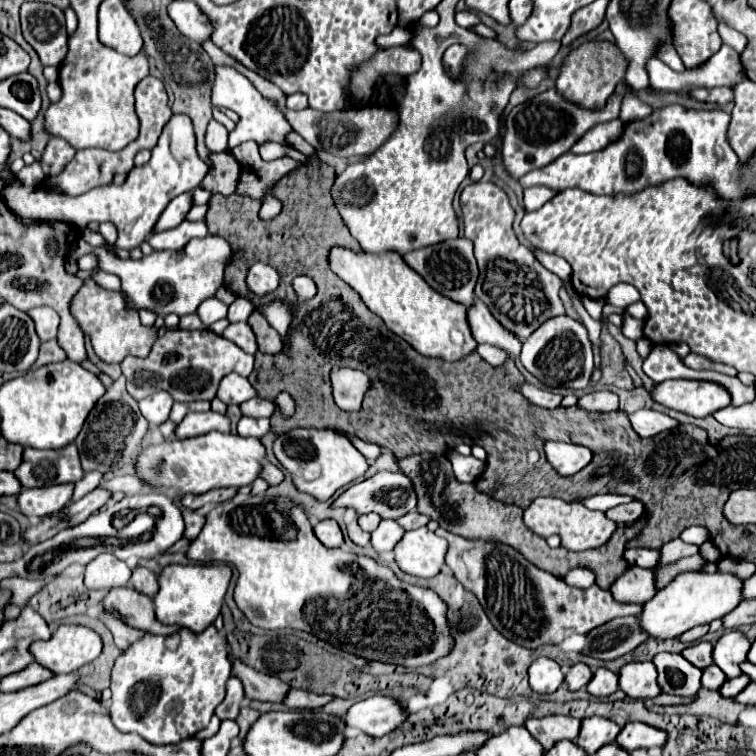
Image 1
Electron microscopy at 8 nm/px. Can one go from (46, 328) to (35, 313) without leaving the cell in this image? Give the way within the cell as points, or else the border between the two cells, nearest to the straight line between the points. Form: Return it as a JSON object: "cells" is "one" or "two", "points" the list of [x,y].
{"cells":"one","points":[[45,319]]}

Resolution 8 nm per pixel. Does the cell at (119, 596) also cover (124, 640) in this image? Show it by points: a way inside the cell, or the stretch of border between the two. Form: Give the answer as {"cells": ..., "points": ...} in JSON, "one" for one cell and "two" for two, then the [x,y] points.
{"cells":"two","points":[[103,611],[109,612],[110,614],[115,614],[123,623],[126,623],[129,627],[147,633]]}

